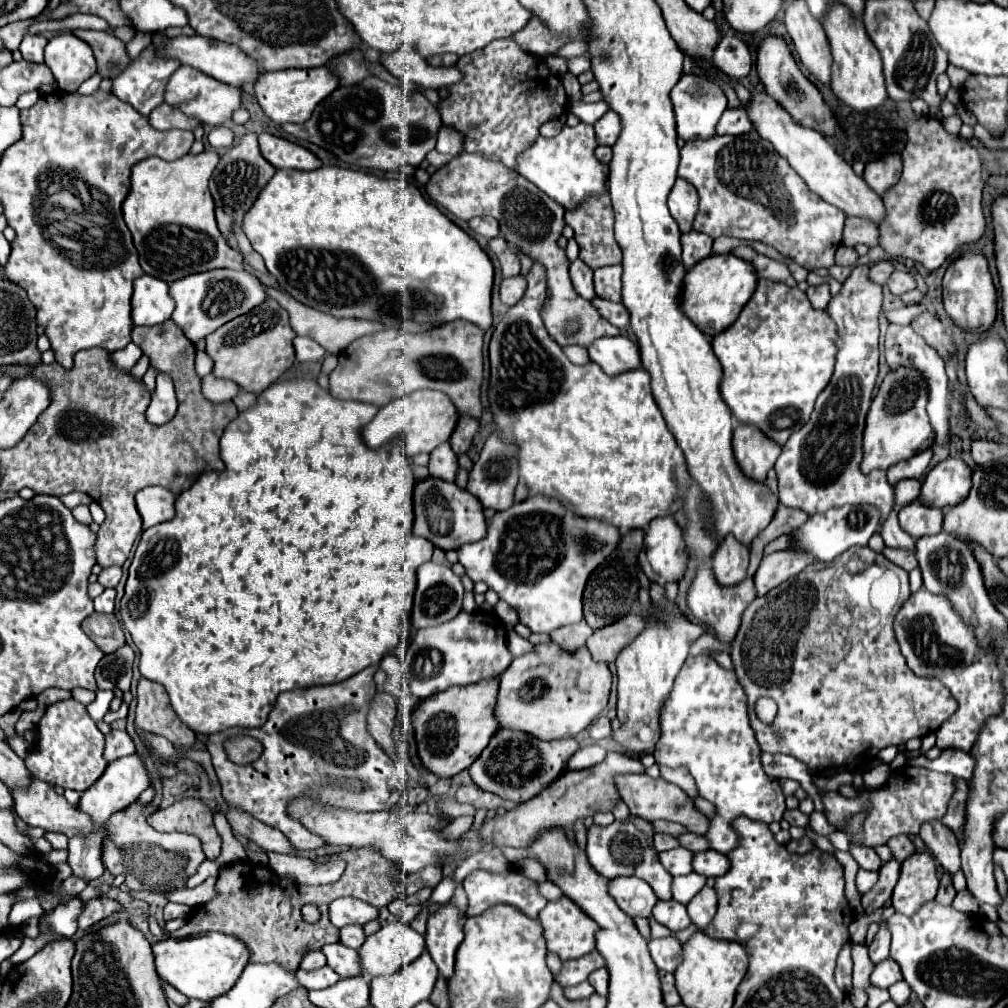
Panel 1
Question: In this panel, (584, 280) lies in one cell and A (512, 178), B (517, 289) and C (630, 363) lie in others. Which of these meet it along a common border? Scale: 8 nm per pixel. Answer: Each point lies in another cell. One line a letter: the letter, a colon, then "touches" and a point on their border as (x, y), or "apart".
A: touches (574, 286)
B: apart
C: apart

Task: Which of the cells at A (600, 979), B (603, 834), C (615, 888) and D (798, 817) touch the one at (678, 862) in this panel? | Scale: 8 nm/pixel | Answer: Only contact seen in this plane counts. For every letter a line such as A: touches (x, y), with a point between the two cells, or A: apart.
A: apart
B: touches (664, 866)
C: apart
D: apart

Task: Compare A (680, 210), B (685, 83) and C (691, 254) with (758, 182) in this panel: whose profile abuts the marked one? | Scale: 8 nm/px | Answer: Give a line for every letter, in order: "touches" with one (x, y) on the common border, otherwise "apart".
A: touches (697, 194)
B: touches (701, 138)
C: touches (703, 232)

